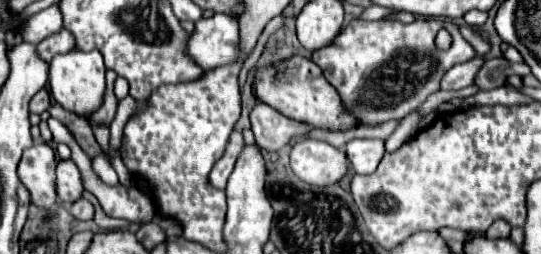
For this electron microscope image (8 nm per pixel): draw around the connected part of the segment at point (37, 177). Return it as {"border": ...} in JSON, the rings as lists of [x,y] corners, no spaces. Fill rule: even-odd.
{"border":[[[34,143],[30,149],[22,153],[18,165],[18,177],[30,191],[32,203],[40,209],[50,209],[56,201],[54,169],[56,169],[56,155],[50,145]]]}

